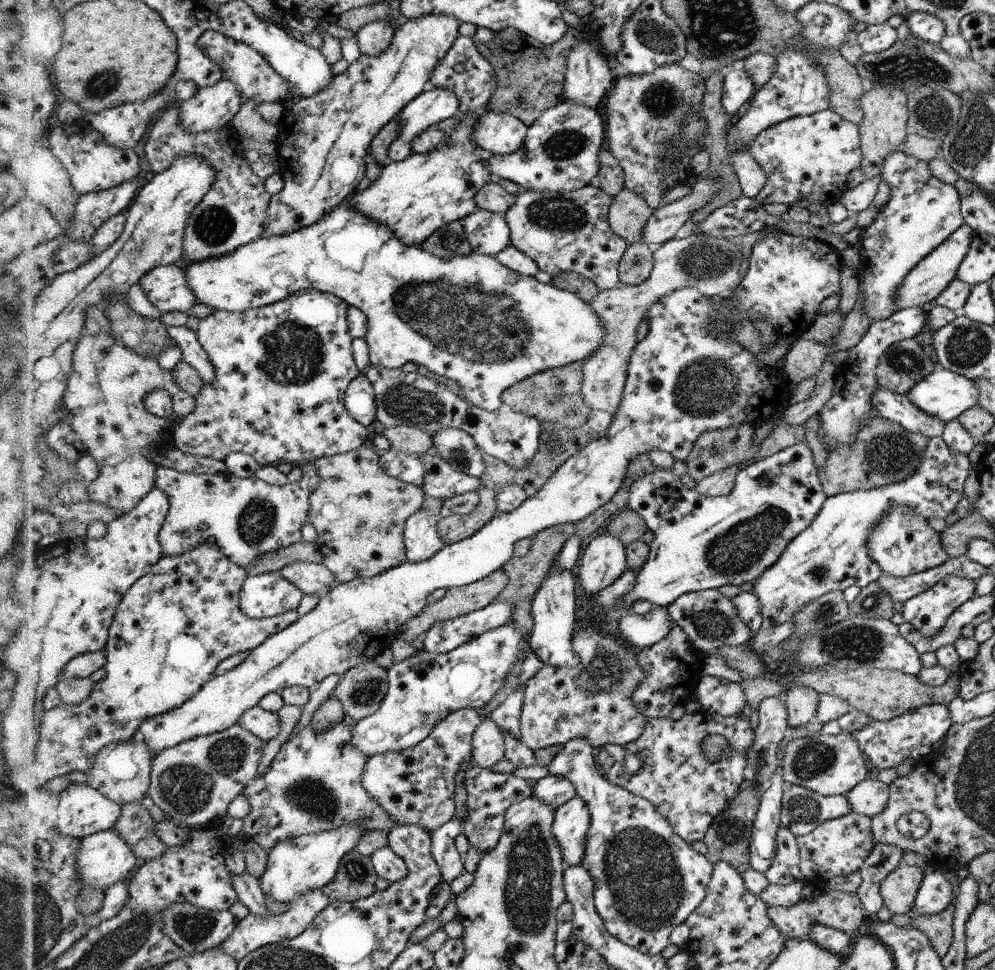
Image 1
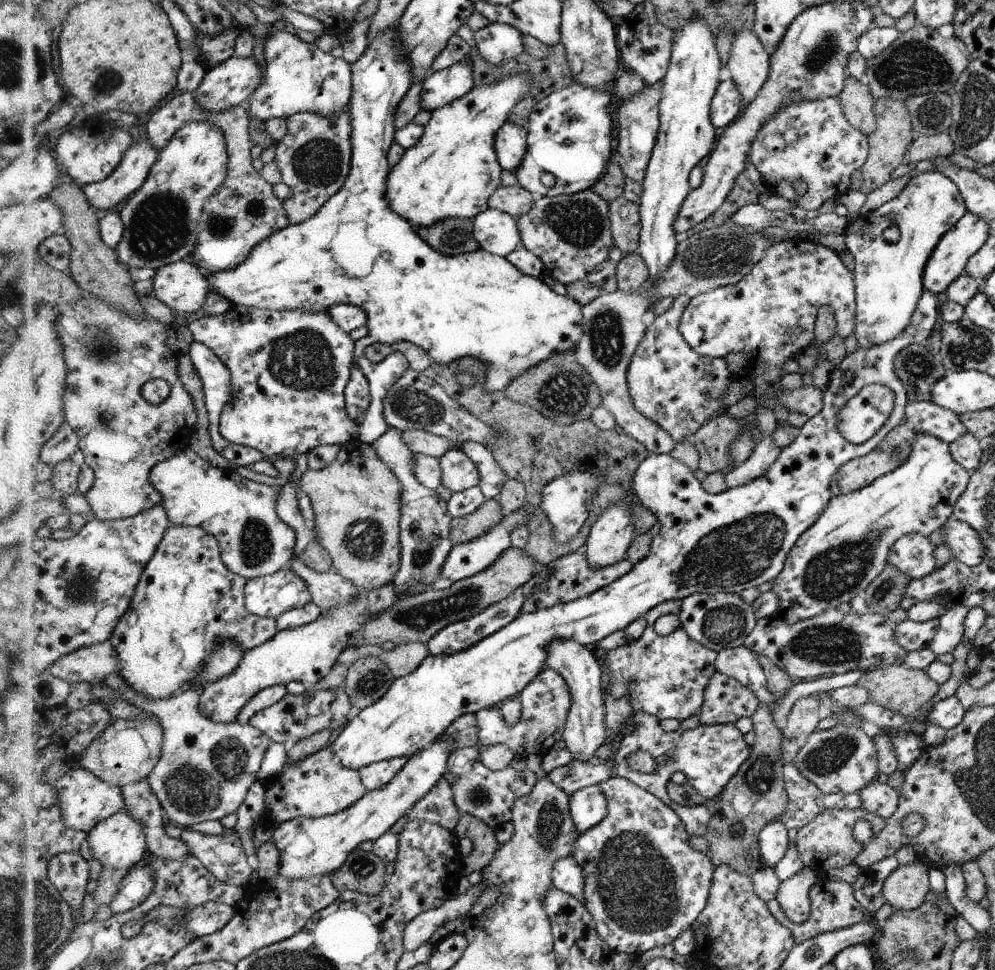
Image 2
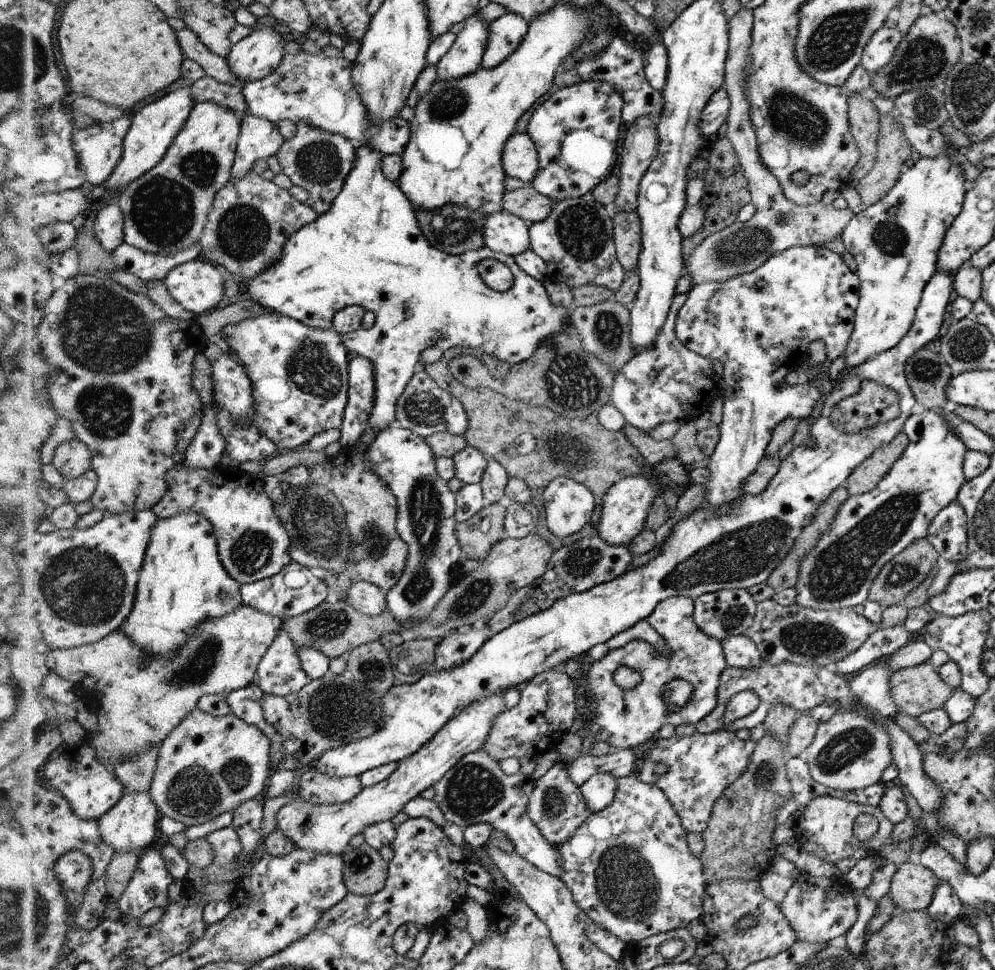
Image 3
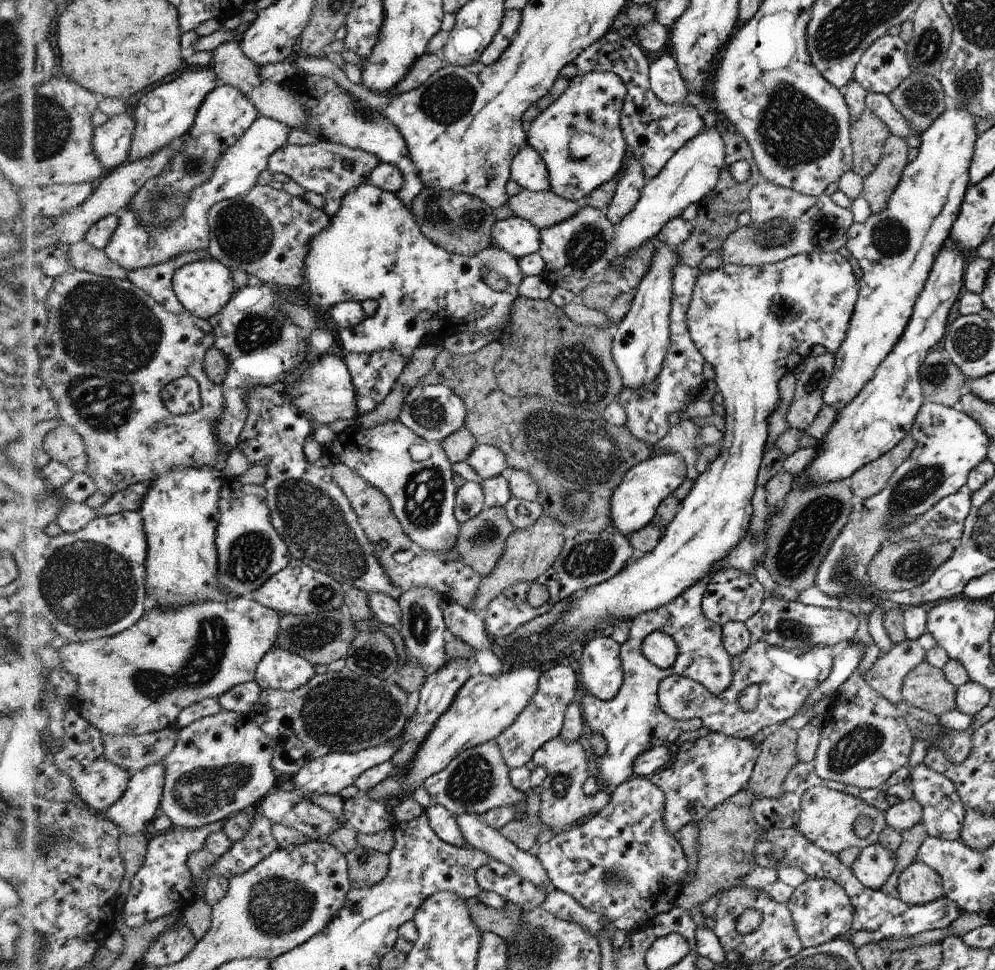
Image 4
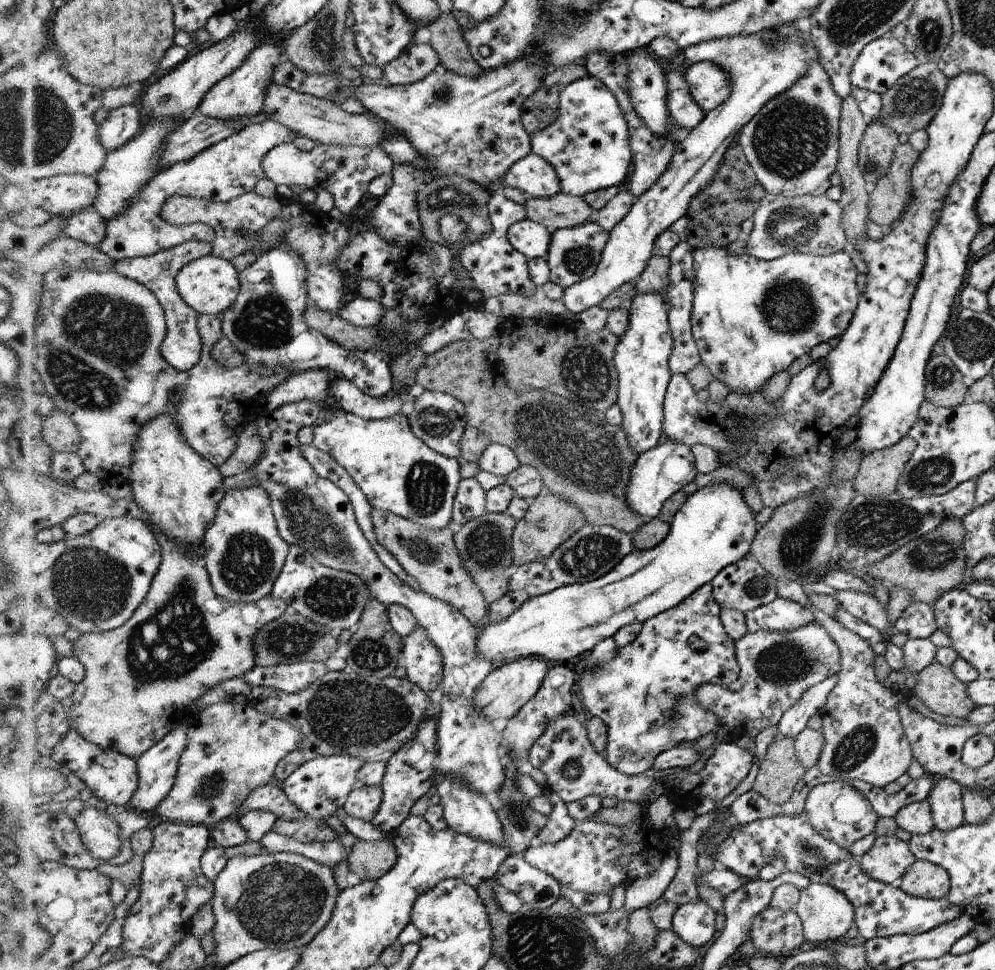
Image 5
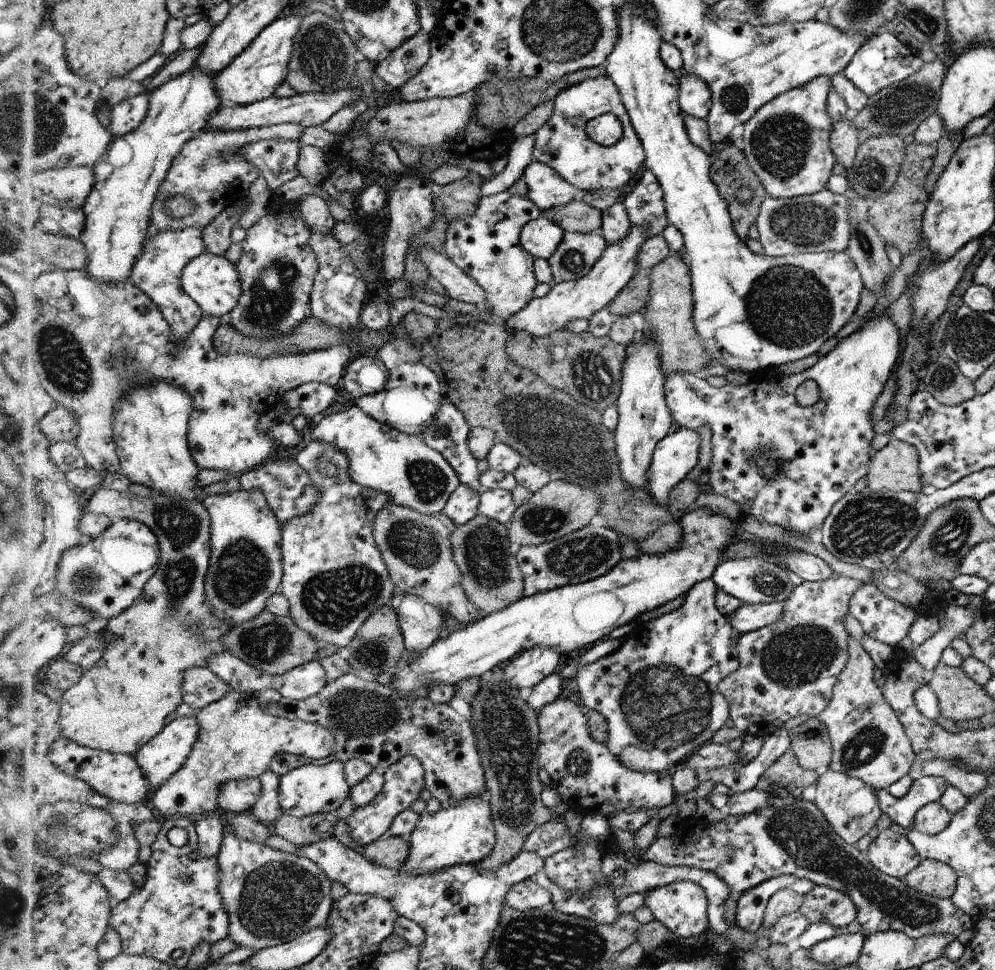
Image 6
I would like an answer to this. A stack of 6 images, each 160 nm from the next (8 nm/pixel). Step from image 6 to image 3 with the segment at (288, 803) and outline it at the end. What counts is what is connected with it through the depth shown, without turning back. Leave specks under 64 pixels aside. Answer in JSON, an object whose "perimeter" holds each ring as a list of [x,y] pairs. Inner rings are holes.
{"perimeter":[[[936,272],[926,286],[922,294],[922,302],[919,304],[916,320],[912,323],[911,330],[898,343],[888,351],[873,356],[868,362],[856,365],[851,371],[842,371],[837,379],[832,382],[833,389],[826,396],[820,416],[809,427],[810,441],[806,446],[793,447],[791,453],[781,460],[778,472],[769,480],[769,485],[759,495],[747,495],[742,493],[731,503],[723,504],[721,507],[704,507],[695,509],[692,513],[677,522],[657,550],[655,557],[648,563],[639,567],[630,567],[625,573],[617,576],[614,580],[600,583],[592,587],[590,591],[572,593],[563,599],[552,604],[550,608],[527,616],[503,631],[494,633],[486,642],[466,661],[458,666],[449,669],[430,671],[412,684],[393,685],[382,694],[383,721],[377,731],[364,738],[359,738],[348,745],[336,747],[330,751],[323,752],[313,763],[316,768],[330,776],[359,777],[367,770],[388,764],[399,763],[408,756],[414,755],[419,748],[422,748],[430,739],[440,732],[442,728],[460,709],[466,709],[472,703],[478,703],[489,695],[502,695],[504,691],[511,688],[522,688],[525,683],[530,682],[541,672],[561,668],[564,661],[572,657],[587,653],[598,643],[606,643],[607,640],[634,626],[639,620],[646,619],[652,611],[670,597],[688,597],[698,599],[706,593],[723,591],[724,589],[748,589],[757,584],[764,583],[773,572],[788,556],[795,546],[804,528],[811,524],[817,513],[827,502],[832,492],[846,482],[859,464],[862,464],[874,451],[891,442],[900,431],[906,426],[911,418],[912,406],[914,406],[915,395],[907,380],[907,360],[915,354],[919,348],[926,346],[930,340],[938,337],[940,326],[944,320],[944,312],[950,304],[952,292],[952,275],[950,273]],[[863,380],[871,380],[885,384],[888,388],[899,394],[899,415],[890,422],[870,427],[857,433],[845,433],[836,430],[830,422],[829,416],[837,402],[847,396],[856,394],[861,387]]]}

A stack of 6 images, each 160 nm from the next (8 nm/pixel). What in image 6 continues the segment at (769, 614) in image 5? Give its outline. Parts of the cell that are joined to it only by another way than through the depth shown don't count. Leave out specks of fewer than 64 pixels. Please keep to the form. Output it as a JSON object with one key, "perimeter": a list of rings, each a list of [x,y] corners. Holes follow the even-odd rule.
{"perimeter":[[[785,601],[741,605],[728,622],[740,633],[757,631],[762,627],[778,623],[784,616]]]}

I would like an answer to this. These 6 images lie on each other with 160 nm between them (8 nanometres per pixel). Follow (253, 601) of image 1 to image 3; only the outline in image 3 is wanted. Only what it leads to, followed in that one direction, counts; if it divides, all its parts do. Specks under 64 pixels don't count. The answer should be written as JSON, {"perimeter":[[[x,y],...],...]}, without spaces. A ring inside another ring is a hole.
{"perimeter":[[[292,560],[278,575],[243,586],[245,604],[282,620],[311,611],[326,600],[330,588],[314,576],[308,567]]]}

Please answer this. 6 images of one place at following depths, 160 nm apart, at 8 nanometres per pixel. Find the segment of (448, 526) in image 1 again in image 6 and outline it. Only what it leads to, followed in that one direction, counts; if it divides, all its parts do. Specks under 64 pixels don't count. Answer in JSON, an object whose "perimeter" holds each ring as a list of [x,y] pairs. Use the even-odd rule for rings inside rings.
{"perimeter":[[[476,515],[466,524],[455,527],[451,539],[455,563],[462,574],[462,585],[469,599],[482,614],[490,614],[523,596],[523,571],[517,557],[510,553],[510,536],[506,525],[484,515]]]}

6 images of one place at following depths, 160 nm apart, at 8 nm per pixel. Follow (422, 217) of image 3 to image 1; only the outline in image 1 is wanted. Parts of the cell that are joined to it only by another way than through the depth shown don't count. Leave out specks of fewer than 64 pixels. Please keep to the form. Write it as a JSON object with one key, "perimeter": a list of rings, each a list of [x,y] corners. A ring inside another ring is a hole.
{"perimeter":[[[452,221],[450,224],[441,226],[423,242],[421,247],[423,249],[428,248],[429,253],[445,259],[454,255],[467,255],[473,252],[464,234],[461,221]]]}

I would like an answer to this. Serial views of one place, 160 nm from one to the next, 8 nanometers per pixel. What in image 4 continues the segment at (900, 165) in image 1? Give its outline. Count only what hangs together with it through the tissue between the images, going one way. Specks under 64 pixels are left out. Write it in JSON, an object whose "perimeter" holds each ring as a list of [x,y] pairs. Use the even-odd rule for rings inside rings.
{"perimeter":[[[954,109],[945,110],[922,134],[921,134],[921,143],[917,148],[917,157],[911,162],[907,167],[907,170],[904,171],[902,178],[898,186],[895,188],[894,194],[891,198],[888,199],[887,207],[879,213],[872,213],[869,218],[864,223],[852,223],[850,230],[847,232],[847,243],[845,247],[850,250],[850,254],[858,260],[860,268],[862,268],[862,278],[860,285],[860,296],[856,301],[853,315],[850,322],[850,330],[847,332],[847,336],[844,339],[843,344],[838,351],[835,352],[835,363],[833,366],[833,373],[829,383],[826,385],[825,391],[823,392],[823,402],[832,406],[834,410],[839,411],[847,406],[848,403],[854,400],[855,396],[863,390],[864,385],[869,382],[870,379],[874,378],[876,370],[879,368],[879,364],[891,354],[894,350],[896,343],[902,340],[902,332],[907,328],[911,320],[912,306],[914,302],[917,302],[920,294],[923,292],[923,288],[927,282],[927,279],[930,276],[931,268],[935,264],[935,260],[939,256],[939,252],[944,247],[945,241],[949,238],[951,234],[951,228],[955,224],[955,220],[959,216],[961,211],[963,200],[966,198],[967,188],[970,186],[970,166],[971,162],[974,159],[975,152],[975,142],[978,139],[978,134],[975,129],[976,120],[975,117],[971,115],[967,110]]]}

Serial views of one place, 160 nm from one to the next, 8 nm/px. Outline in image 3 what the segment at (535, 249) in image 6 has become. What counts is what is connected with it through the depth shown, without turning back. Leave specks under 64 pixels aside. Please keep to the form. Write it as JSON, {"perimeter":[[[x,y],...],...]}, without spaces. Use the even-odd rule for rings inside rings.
{"perimeter":[[[506,210],[485,216],[485,246],[515,257],[530,248],[530,224]]]}

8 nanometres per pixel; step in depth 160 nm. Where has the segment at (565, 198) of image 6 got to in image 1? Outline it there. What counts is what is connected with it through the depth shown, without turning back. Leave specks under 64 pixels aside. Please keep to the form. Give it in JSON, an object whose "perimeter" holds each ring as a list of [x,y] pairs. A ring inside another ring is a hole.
{"perimeter":[[[489,109],[479,114],[476,128],[471,132],[472,140],[483,149],[488,149],[492,155],[505,155],[516,152],[527,138],[528,126],[523,121],[509,114],[500,114]]]}

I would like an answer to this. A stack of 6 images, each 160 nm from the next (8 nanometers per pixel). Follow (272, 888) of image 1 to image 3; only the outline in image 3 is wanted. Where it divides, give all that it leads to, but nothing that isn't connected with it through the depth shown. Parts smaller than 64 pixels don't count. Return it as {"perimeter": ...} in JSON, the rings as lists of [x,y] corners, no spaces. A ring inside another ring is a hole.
{"perimeter":[[[499,694],[489,695],[466,709],[460,709],[434,738],[414,755],[400,761],[399,768],[386,780],[371,787],[363,787],[354,799],[339,805],[313,805],[297,796],[294,802],[285,804],[277,812],[277,828],[293,842],[296,849],[342,857],[353,836],[363,833],[373,824],[390,821],[412,798],[438,783],[464,755],[482,749],[493,727],[495,716],[506,709],[505,700]]]}

